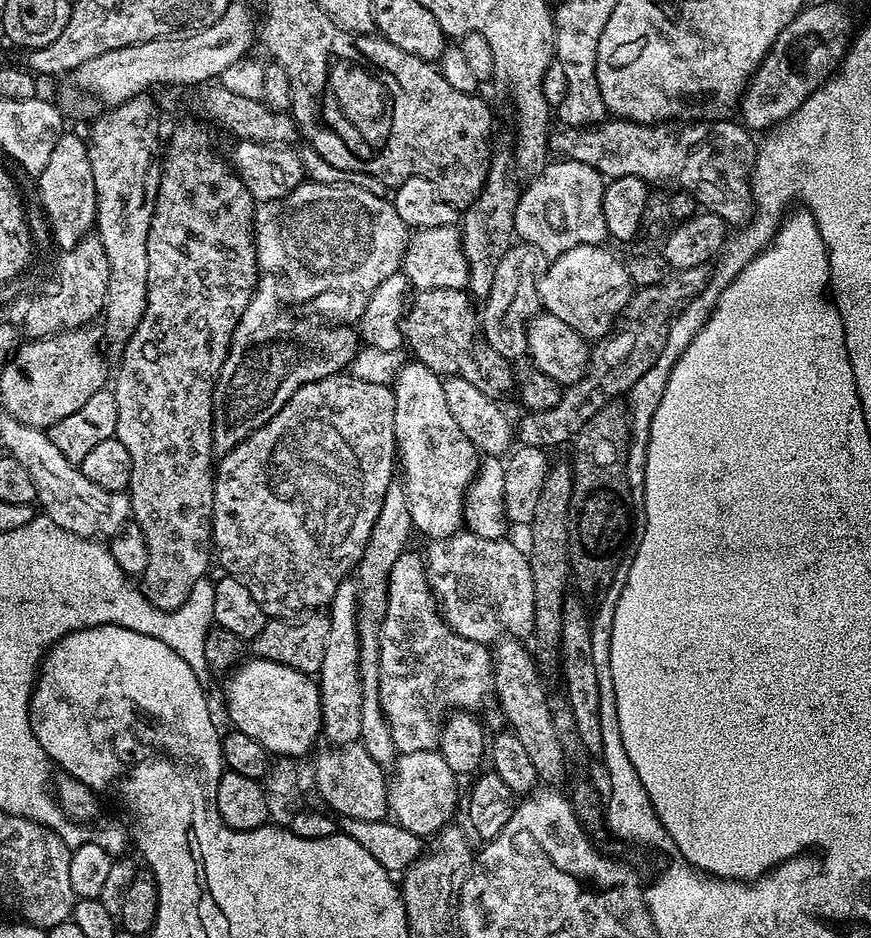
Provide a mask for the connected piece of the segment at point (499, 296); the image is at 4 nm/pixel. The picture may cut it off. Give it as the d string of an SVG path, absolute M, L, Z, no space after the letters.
M516 242L506 254L502 254L502 262L498 262L498 270L494 270L494 286L490 286L490 294L482 300L482 339L508 361L515 362L528 351L529 320L520 320L520 316L524 316L528 288L537 288L549 263L550 258L538 250L538 246Z

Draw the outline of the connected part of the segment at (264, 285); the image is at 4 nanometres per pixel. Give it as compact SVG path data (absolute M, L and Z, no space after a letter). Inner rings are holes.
M275 273L259 277L252 298L235 326L231 346L236 348L236 344L240 344L240 364L276 364L280 376L296 376L296 380L288 384L296 393L302 385L345 371L358 351L360 338L353 327L330 327L302 316L289 318L280 308L278 282Z

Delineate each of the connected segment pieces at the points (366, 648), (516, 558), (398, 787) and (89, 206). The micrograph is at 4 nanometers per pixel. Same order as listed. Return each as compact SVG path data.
M393 482L384 495L382 510L378 510L378 518L374 522L374 530L368 539L364 557L354 569L354 583L358 589L357 632L360 635L361 736L359 743L363 744L370 758L374 758L374 762L378 762L381 766L391 765L397 759L398 753L394 746L394 738L390 736L390 726L384 717L378 694L380 625L384 623L386 614L390 569L409 547L408 535L413 535L413 532L414 527L410 510L407 509L406 494L399 483Z
M459 530L452 536L433 539L428 545L428 553L423 553L424 571L428 574L428 587L431 588L433 596L436 598L438 611L444 617L444 621L451 626L462 638L473 640L479 644L488 646L501 635L507 634L512 638L528 638L532 634L532 623L534 622L534 582L531 580L531 566L528 565L528 558L523 547L515 548L508 538L495 540L494 538L482 538L478 534L467 530Z
M439 751L405 752L395 761L392 770L388 781L388 811L393 821L421 838L433 837L453 823L458 776L446 766Z
M63 134L50 153L49 162L38 173L40 204L48 215L48 228L57 249L73 248L83 236L93 231L96 223L96 187L88 161L88 145L76 136Z

